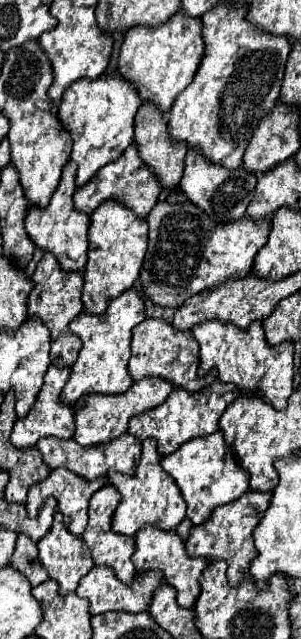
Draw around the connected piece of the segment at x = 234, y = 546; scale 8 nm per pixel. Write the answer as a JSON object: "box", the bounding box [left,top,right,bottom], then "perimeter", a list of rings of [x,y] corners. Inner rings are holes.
{"box":[186,492,270,586],"perimeter":[[[246,492],[244,496],[240,496],[238,500],[218,508],[218,512],[214,510],[214,514],[210,516],[210,520],[206,520],[206,524],[194,526],[190,530],[190,536],[186,540],[186,552],[190,558],[206,558],[208,562],[214,560],[224,560],[228,564],[228,584],[230,586],[238,586],[242,580],[246,580],[248,568],[250,568],[250,560],[256,556],[254,552],[254,540],[252,540],[252,530],[258,526],[258,522],[262,520],[264,512],[270,506],[270,494],[268,492]]]}

